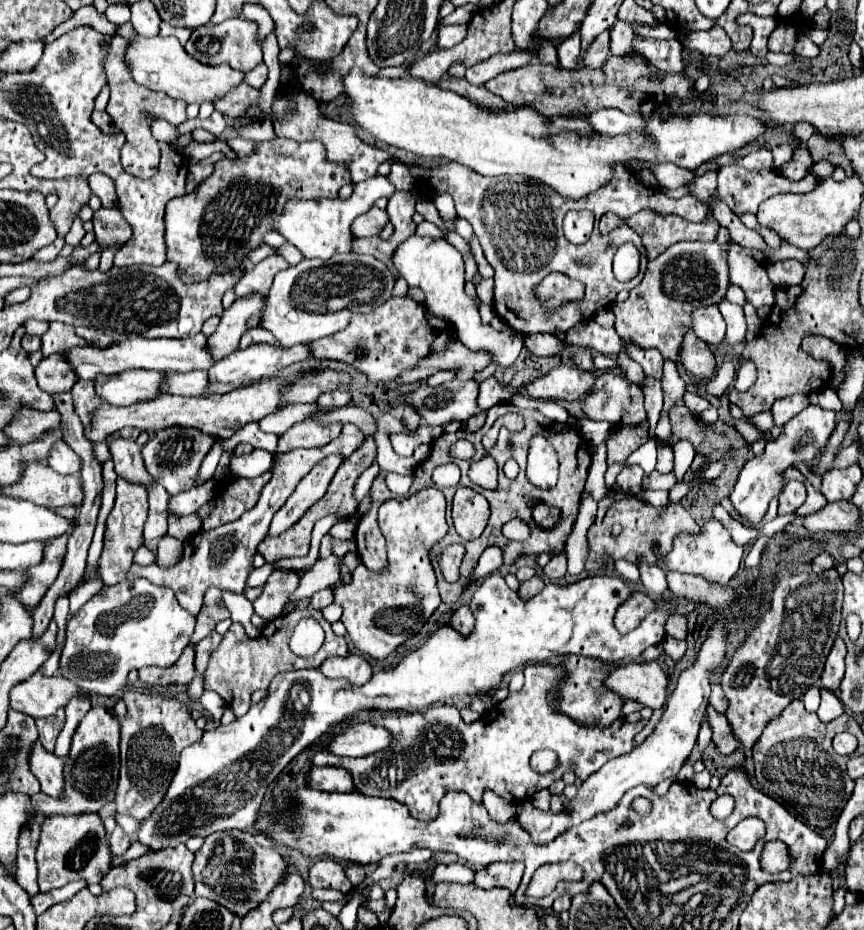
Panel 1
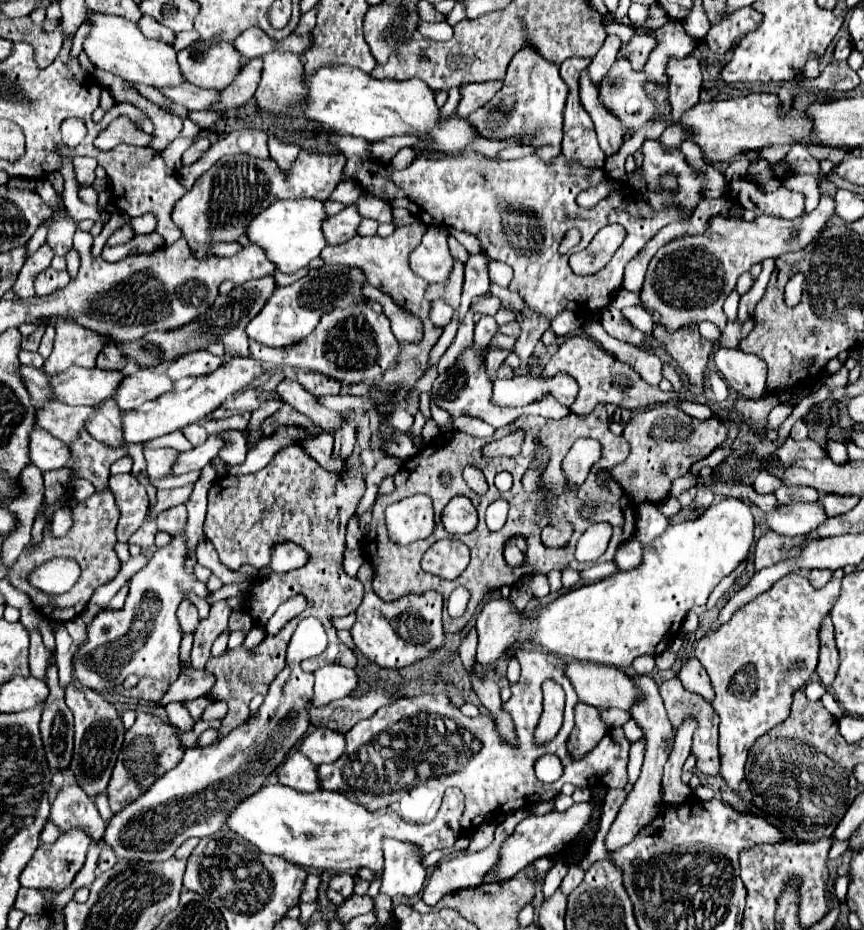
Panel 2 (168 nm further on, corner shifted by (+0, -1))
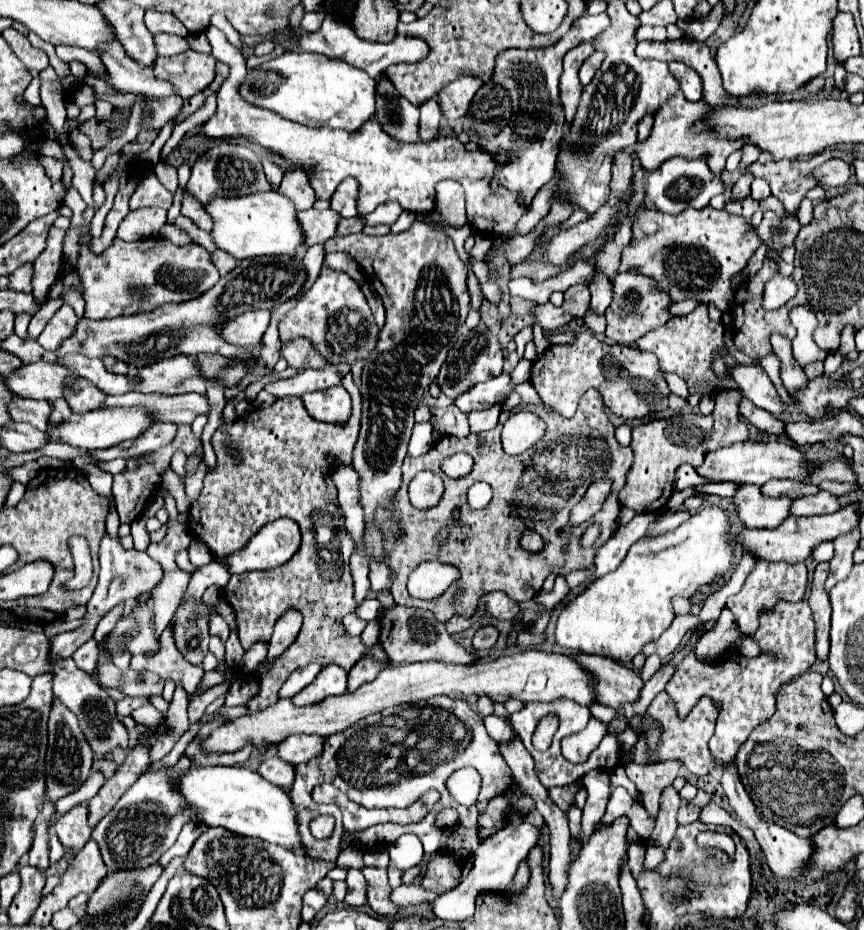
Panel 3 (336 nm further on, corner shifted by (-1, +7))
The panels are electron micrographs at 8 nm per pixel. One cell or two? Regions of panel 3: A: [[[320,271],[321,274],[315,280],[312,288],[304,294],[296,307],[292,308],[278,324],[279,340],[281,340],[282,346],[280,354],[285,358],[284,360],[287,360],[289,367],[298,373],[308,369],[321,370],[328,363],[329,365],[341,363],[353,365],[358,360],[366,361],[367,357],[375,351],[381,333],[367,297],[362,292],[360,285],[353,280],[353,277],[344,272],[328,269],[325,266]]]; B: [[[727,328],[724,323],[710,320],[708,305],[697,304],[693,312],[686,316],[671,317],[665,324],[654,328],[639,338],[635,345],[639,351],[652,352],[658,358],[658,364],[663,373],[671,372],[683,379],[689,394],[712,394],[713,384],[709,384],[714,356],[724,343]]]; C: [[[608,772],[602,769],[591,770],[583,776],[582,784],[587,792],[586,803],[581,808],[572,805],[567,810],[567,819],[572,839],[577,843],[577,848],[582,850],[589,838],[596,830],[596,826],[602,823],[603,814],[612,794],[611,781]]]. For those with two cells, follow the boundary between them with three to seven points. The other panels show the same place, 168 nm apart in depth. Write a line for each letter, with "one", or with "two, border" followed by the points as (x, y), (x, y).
A: two, border (282, 347), (292, 339), (298, 337), (307, 338), (311, 346), (328, 362)
B: one
C: two, border (582, 811), (579, 832), (575, 839)

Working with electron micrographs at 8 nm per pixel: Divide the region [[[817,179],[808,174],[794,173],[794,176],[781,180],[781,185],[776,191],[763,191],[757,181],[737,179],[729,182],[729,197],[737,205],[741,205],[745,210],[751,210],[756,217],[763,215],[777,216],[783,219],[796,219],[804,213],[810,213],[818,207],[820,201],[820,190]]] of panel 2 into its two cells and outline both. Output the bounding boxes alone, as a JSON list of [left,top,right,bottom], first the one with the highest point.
[[781,173,820,213],[729,179,805,219]]

